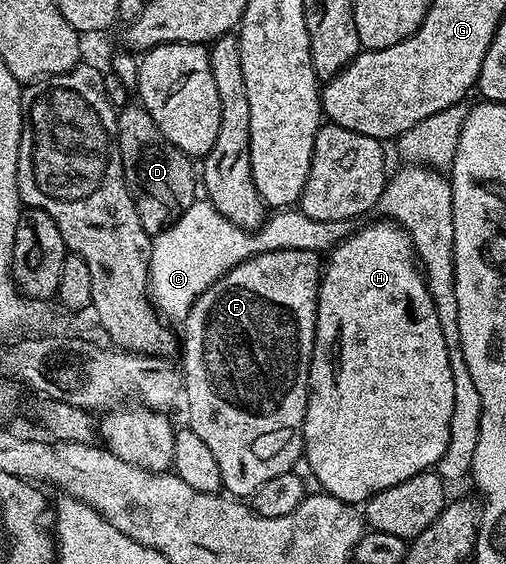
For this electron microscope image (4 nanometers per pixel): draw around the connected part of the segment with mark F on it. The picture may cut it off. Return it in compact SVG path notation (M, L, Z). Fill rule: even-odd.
M269 251L266 254L255 255L253 258L243 260L237 267L213 284L195 300L189 314L183 319L185 325L185 368L183 367L183 403L189 409L187 426L194 430L211 448L215 461L219 464L221 485L226 495L238 500L252 499L253 494L267 480L274 476L288 474L293 466L303 458L305 449L305 413L309 399L309 365L315 344L315 324L317 323L317 297L321 287L322 259L315 251Z

